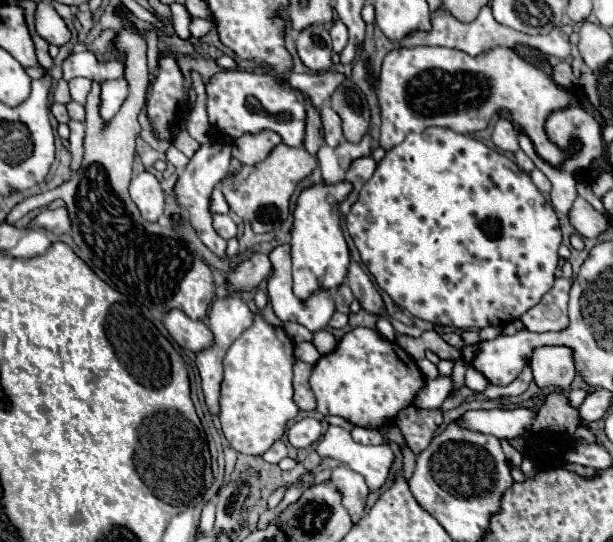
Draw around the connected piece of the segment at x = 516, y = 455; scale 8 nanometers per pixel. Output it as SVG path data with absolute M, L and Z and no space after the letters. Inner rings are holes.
M501 440L501 446L503 446L503 452L505 452L505 456L507 456L509 464L511 464L511 466L521 466L521 460L523 460L521 452L519 452L519 450L515 450L507 440Z

